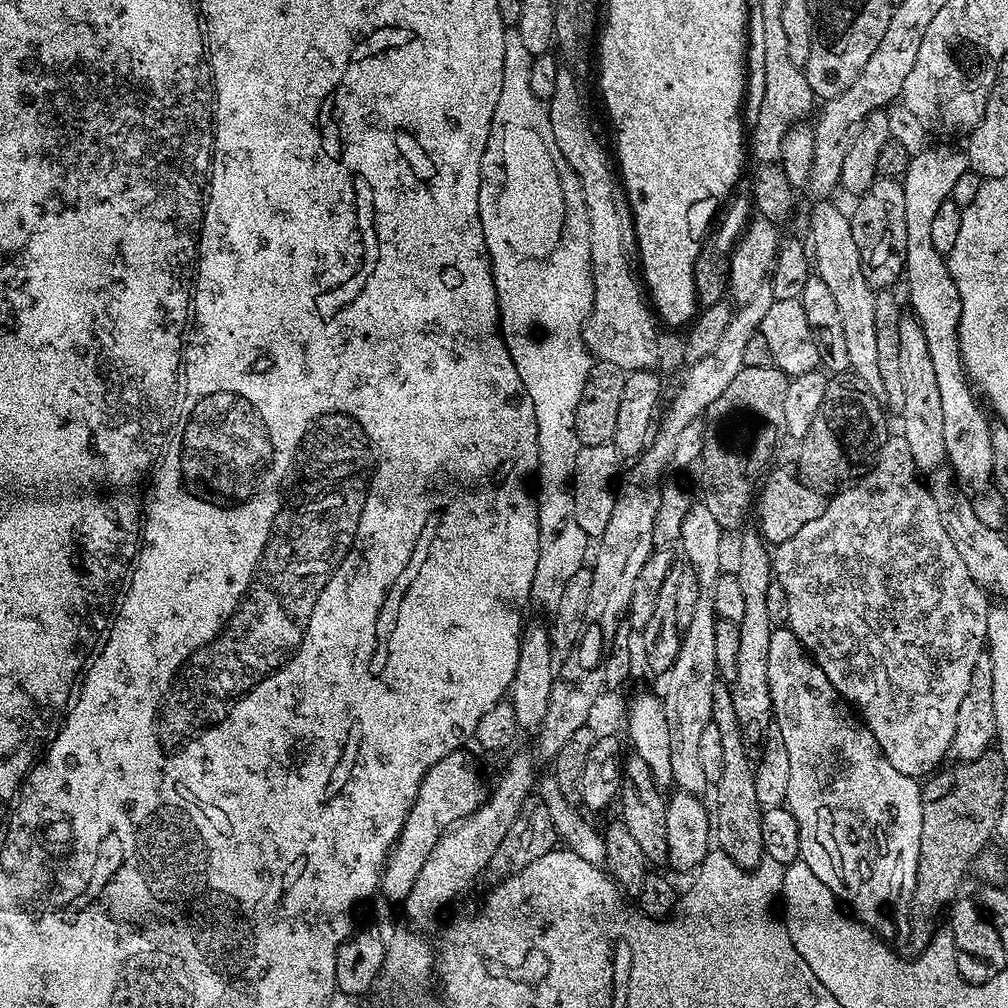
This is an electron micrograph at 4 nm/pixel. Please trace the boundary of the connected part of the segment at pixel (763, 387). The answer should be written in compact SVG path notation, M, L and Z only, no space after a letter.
M754 366L738 370L734 382L718 394L718 398L706 409L702 423L704 426L704 445L700 460L704 464L704 496L702 503L706 510L710 510L714 522L725 533L739 533L745 527L744 519L749 519L750 509L754 504L754 497L758 492L758 485L765 479L770 465L773 463L772 455L776 452L776 443L784 432L784 419L786 418L786 386L790 377L782 369L775 366Z

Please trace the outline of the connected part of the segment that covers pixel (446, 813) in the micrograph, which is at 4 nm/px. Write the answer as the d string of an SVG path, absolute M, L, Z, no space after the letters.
M465 750L448 752L422 778L418 794L414 798L408 817L400 830L400 836L393 844L384 871L380 874L379 891L388 900L403 902L411 892L419 871L425 866L434 846L441 836L453 825L459 824L465 816L483 806L486 799L484 780L476 760Z

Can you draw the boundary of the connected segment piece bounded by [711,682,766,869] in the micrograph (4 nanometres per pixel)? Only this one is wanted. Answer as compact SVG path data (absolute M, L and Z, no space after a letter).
M717 682L714 686L711 724L718 726L721 734L723 759L722 778L714 785L716 792L714 840L719 851L725 852L737 864L745 869L755 868L766 856L762 842L763 811L755 789L754 764L752 760L748 761L750 748L745 744L744 735L738 726L738 714L734 714L732 690L727 683Z

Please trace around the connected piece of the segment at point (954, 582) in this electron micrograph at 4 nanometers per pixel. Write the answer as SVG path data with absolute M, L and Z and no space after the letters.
M889 435L880 447L876 463L868 473L843 490L837 491L840 493L833 500L829 499L825 503L824 512L818 514L814 522L806 522L806 526L802 526L802 530L798 530L794 538L786 538L786 542L775 545L772 552L772 571L775 583L780 584L782 590L786 590L787 627L791 628L792 633L800 639L808 655L822 670L822 674L830 678L834 690L855 709L864 725L870 730L870 734L874 734L890 766L894 766L894 770L902 770L902 774L907 776L924 778L941 763L939 760L944 755L946 757L949 755L952 747L958 705L966 695L966 686L970 686L970 674L974 670L974 662L978 662L978 654L986 648L986 618L990 600L985 589L978 587L974 578L970 578L970 570L966 570L966 562L962 562L954 542L950 542L950 534L946 534L946 526L942 526L942 518L938 518L938 506L934 503L932 491L928 489L927 483L920 479L922 479L922 473L916 467L914 457L910 455L910 446L906 446L904 435Z

